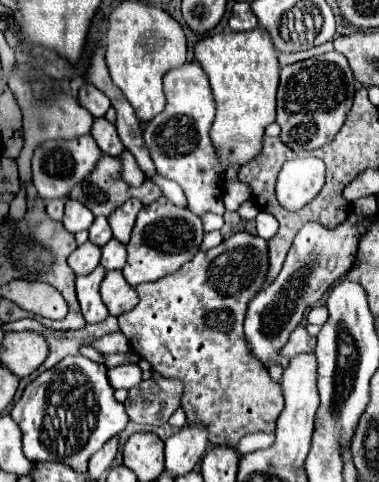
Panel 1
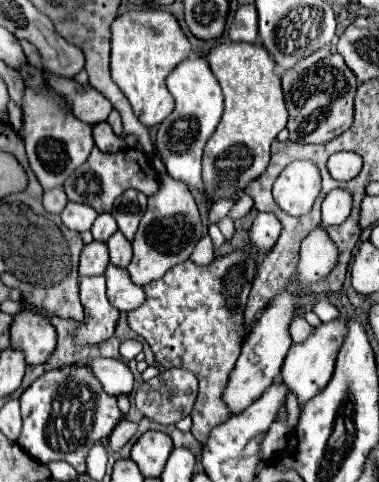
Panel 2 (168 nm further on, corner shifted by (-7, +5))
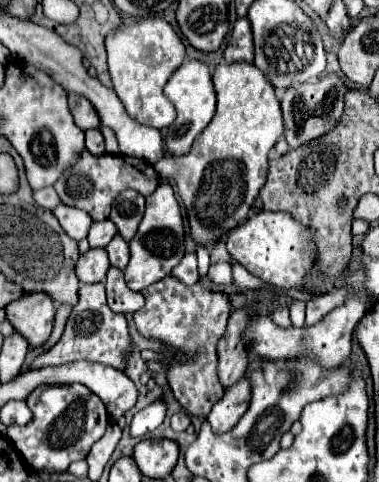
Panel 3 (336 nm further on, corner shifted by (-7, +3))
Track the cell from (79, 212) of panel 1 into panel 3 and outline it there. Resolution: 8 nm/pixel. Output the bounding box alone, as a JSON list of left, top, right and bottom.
[51,204,93,240]

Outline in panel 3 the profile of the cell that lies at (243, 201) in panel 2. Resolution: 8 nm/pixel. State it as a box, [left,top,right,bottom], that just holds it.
[211,240,231,264]

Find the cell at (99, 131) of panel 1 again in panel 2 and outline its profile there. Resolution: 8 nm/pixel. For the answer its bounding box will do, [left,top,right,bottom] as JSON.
[93,122,127,152]

